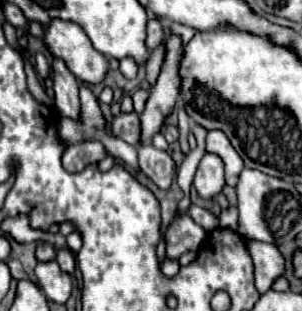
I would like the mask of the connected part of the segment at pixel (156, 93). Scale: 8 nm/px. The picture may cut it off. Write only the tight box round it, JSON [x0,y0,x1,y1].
[140,34,184,142]

